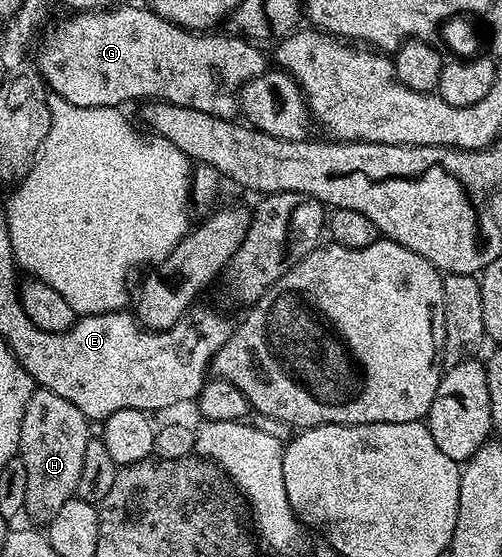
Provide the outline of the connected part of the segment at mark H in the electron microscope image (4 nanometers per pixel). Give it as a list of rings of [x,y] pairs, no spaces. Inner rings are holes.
[[[34,388],[23,411],[19,450],[23,467],[27,467],[26,518],[48,523],[55,511],[59,511],[59,507],[76,494],[79,471],[83,467],[83,451],[87,451],[87,443],[91,439],[89,428],[89,418],[75,407],[75,403],[67,403],[67,399],[63,399],[63,395],[55,395],[55,391]]]

